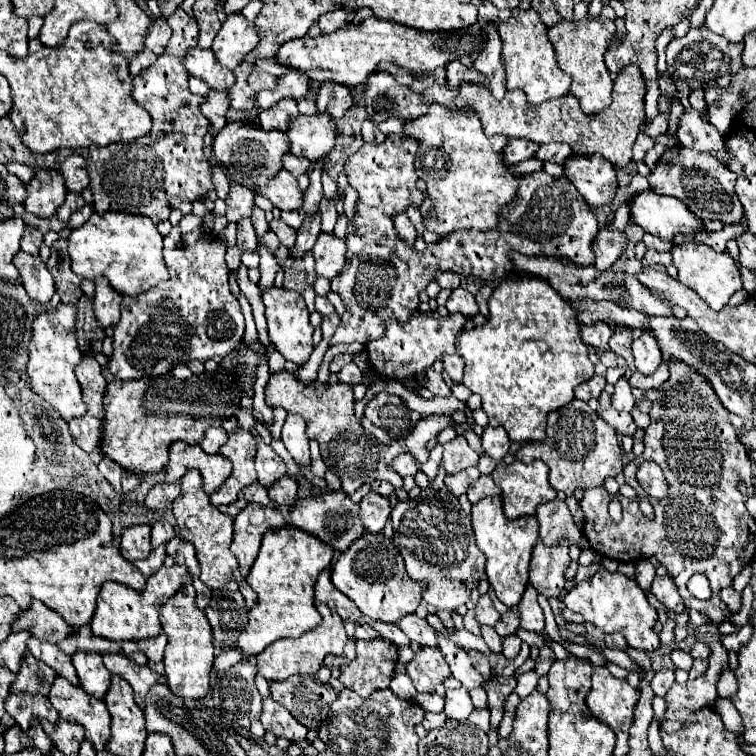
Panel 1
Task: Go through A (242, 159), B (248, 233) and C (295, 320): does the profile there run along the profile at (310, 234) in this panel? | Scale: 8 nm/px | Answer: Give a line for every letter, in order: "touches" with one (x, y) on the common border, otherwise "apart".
A: apart
B: apart
C: apart

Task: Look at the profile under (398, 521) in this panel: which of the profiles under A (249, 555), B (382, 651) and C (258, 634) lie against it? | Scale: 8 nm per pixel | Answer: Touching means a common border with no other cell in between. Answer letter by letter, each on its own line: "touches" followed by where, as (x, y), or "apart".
A: apart
B: apart
C: apart

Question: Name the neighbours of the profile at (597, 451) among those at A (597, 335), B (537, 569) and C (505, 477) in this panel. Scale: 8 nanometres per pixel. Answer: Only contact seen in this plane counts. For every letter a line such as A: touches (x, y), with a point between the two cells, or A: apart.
A: apart
B: apart
C: touches (545, 464)

